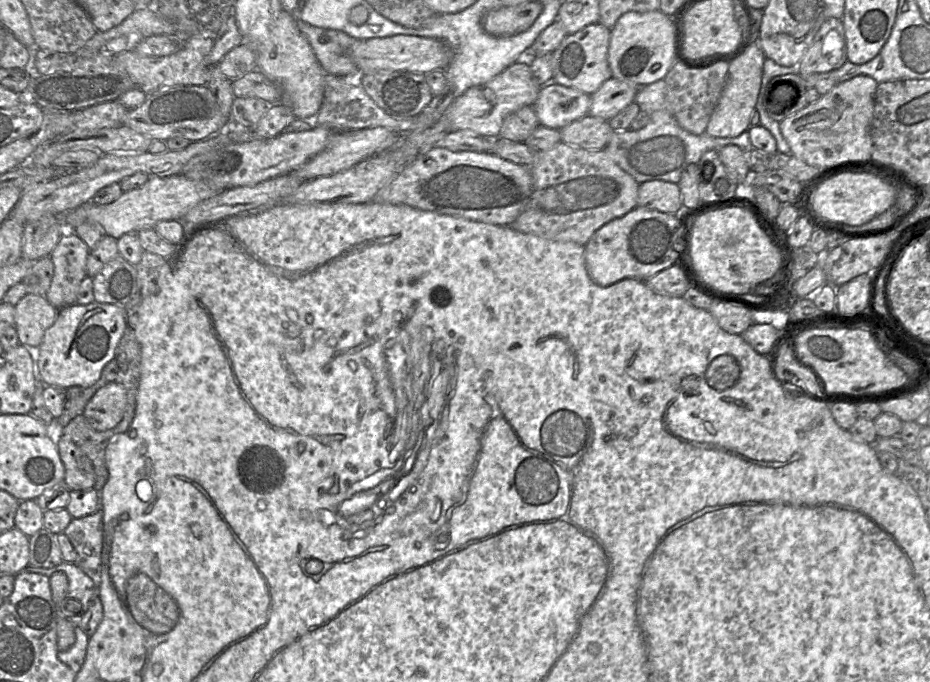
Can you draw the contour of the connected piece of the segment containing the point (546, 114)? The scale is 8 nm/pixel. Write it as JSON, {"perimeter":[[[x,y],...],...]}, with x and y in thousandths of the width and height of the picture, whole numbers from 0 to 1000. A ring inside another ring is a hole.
{"perimeter":[[[598,120],[583,123],[573,160],[581,183],[600,189],[634,166],[635,139]]]}

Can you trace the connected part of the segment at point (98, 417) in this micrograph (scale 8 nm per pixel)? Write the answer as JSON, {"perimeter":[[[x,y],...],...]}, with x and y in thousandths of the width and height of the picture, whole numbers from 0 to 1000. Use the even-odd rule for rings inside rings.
{"perimeter":[[[116,562],[94,591],[90,611],[97,625],[106,633],[125,626],[133,611],[137,598],[134,569],[126,562]]]}

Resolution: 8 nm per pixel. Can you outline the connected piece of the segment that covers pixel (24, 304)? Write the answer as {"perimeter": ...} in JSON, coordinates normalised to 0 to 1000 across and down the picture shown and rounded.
{"perimeter":[[[29,430],[16,447],[16,481],[22,504],[33,516],[41,510],[48,487],[60,471],[63,453],[47,434]]]}

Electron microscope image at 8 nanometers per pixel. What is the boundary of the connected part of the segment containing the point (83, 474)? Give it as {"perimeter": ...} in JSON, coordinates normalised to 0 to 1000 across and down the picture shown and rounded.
{"perimeter":[[[67,639],[61,642],[61,657],[70,686],[69,711],[75,720],[100,717],[102,692],[95,669],[77,647]]]}

